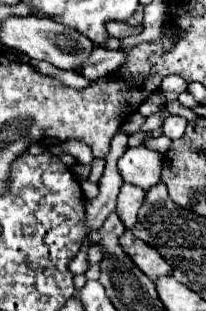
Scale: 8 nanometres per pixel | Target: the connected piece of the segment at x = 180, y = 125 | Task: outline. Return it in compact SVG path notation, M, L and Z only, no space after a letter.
M170 115L170 117L164 121L162 129L164 129L164 135L174 141L174 139L182 137L186 125L188 125L188 121L186 121L184 117L180 117L180 115Z

